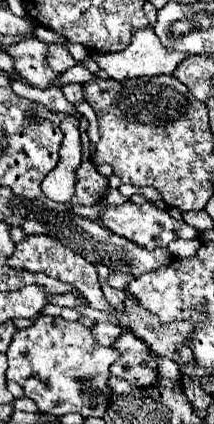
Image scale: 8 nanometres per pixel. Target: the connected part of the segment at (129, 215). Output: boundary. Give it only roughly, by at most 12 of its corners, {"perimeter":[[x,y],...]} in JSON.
{"perimeter":[[104,203],[100,221],[146,249],[198,231],[150,203]]}

